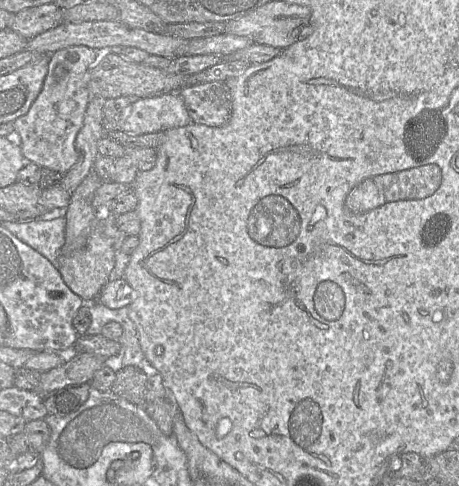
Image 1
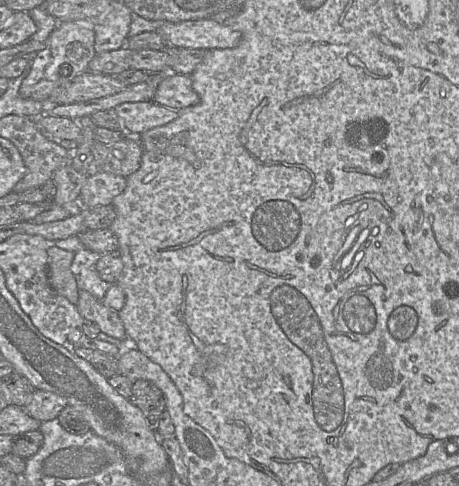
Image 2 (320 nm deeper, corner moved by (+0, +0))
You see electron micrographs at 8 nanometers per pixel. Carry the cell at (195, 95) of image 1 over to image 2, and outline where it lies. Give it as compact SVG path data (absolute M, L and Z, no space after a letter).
M167 73L158 85L152 101L179 111L197 105L200 98L192 87L192 80L189 75Z

